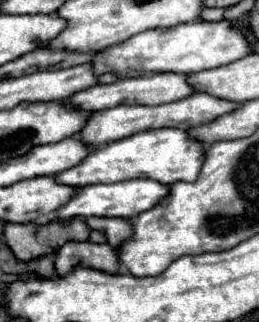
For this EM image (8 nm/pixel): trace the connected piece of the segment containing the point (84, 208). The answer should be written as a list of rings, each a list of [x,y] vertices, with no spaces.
[[[123,180],[115,184],[91,184],[77,190],[77,194],[61,208],[57,208],[57,220],[69,222],[73,218],[93,218],[93,216],[105,216],[105,218],[135,218],[137,214],[153,208],[163,196],[167,194],[167,186],[155,184],[155,180]]]

